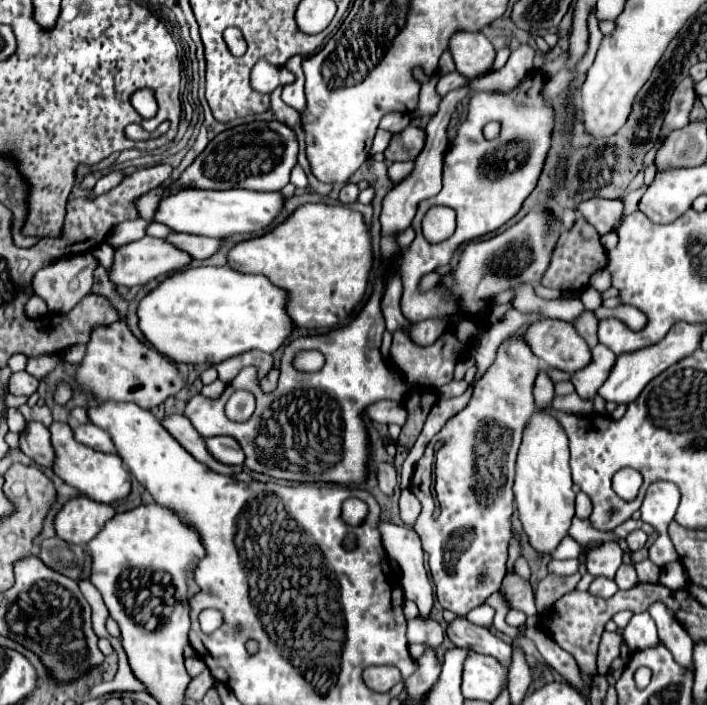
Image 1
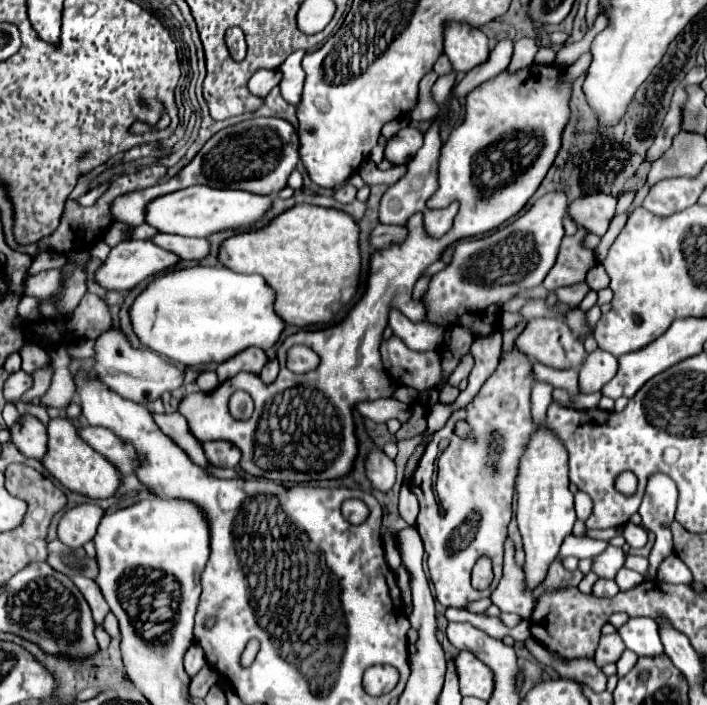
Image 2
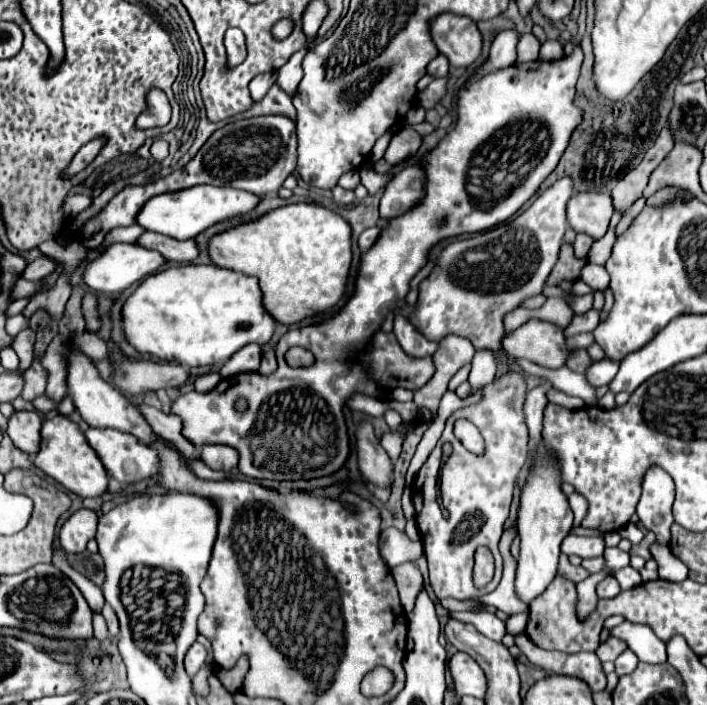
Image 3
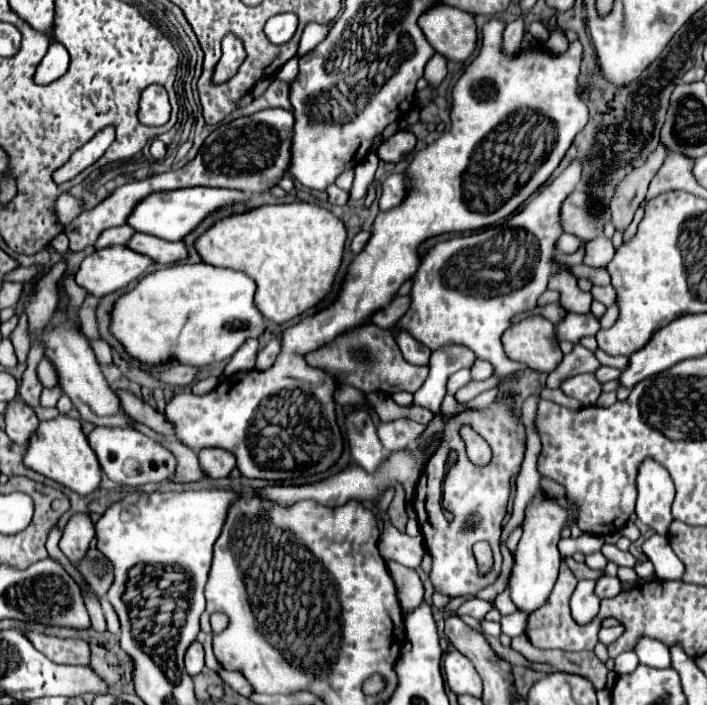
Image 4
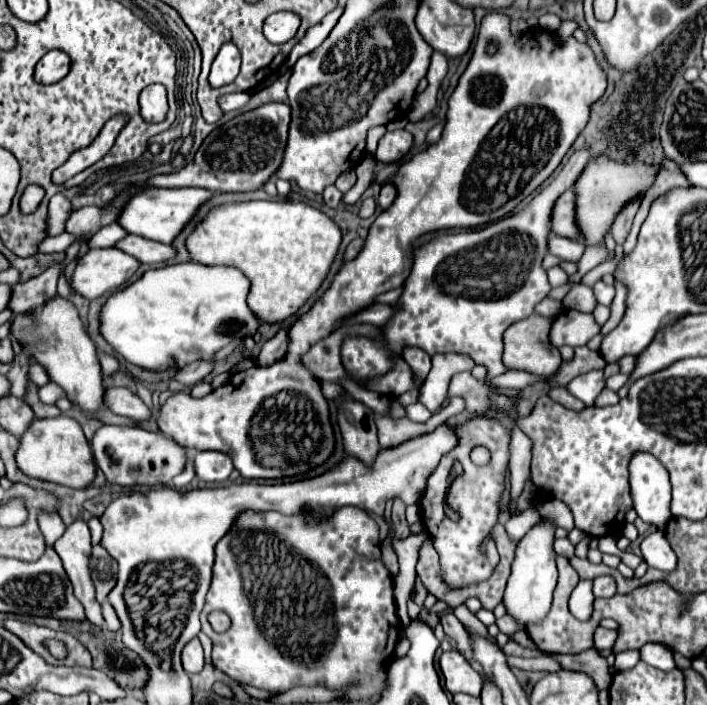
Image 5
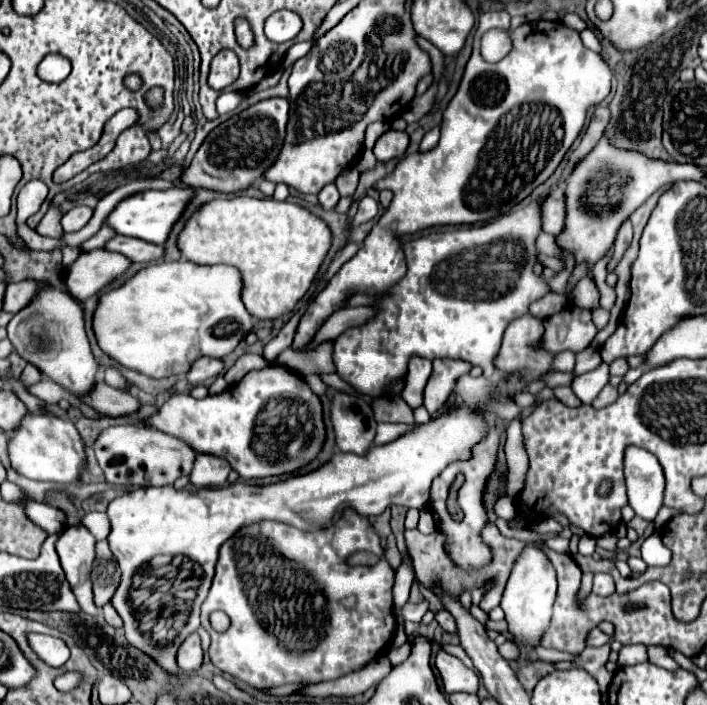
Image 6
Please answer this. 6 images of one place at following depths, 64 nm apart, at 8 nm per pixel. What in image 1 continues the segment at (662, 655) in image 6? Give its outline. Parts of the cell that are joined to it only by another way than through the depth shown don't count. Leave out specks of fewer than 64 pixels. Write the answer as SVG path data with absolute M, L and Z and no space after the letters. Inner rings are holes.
M634 614L630 624L624 628L624 640L630 650L644 650L648 646L656 646L658 634L650 614Z

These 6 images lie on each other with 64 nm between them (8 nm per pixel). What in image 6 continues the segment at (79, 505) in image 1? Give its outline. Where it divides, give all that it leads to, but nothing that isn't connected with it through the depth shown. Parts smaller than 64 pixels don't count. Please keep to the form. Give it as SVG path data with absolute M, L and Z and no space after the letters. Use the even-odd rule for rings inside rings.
M84 524L68 526L56 542L56 552L82 612L98 616L90 580L90 568L94 562L94 536Z

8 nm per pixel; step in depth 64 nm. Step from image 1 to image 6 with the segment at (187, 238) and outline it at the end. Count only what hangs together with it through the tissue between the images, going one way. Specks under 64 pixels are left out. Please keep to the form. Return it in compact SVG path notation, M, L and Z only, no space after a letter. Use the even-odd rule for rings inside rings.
M128 236L112 238L104 248L128 256L132 262L144 262L144 264L156 262L158 258L164 256L164 246L148 244L146 240L136 240L136 238L128 238Z

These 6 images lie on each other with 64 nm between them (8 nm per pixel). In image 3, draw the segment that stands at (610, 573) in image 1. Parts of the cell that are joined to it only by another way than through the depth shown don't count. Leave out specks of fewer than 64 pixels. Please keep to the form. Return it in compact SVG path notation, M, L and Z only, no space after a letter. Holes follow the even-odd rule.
M606 548L604 550L604 570L606 572L618 572L620 568L628 566L630 562L630 554L622 552L620 548Z

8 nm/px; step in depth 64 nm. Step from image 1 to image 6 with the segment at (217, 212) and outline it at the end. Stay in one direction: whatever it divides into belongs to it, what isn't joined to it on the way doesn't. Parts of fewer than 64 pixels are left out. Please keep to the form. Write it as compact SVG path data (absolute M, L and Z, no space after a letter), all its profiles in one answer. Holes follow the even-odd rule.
M172 186L168 190L146 190L146 192L132 194L114 208L114 212L108 216L108 226L112 226L118 234L124 234L124 236L140 238L152 244L166 244L174 224L182 218L186 206L194 198L194 192L196 190L192 188Z

